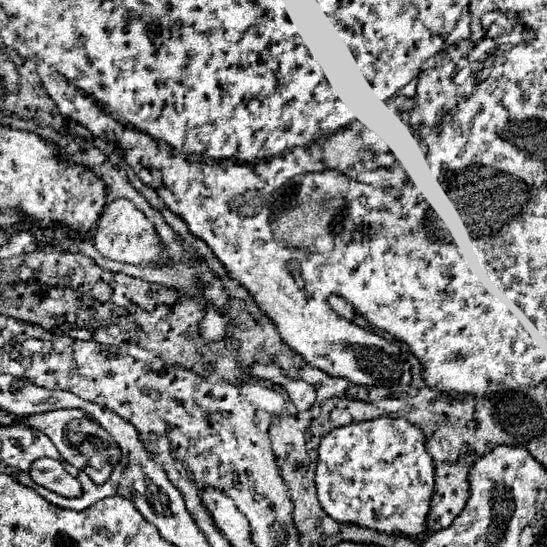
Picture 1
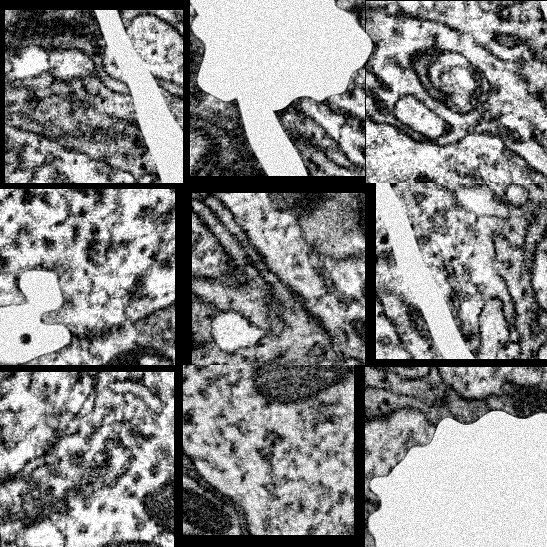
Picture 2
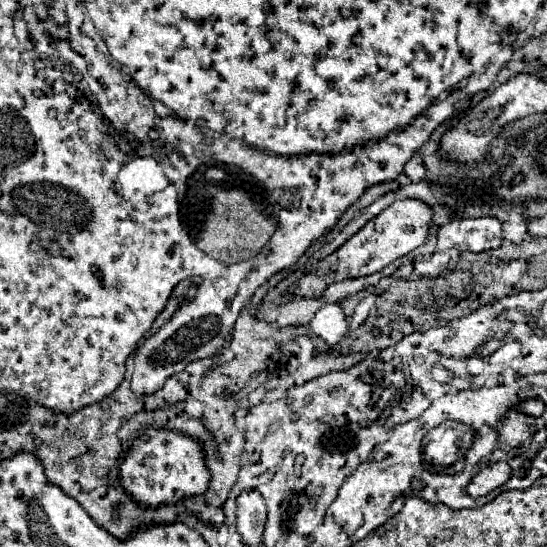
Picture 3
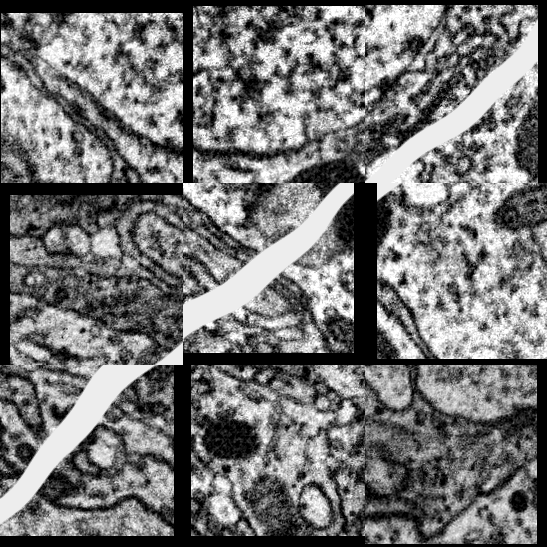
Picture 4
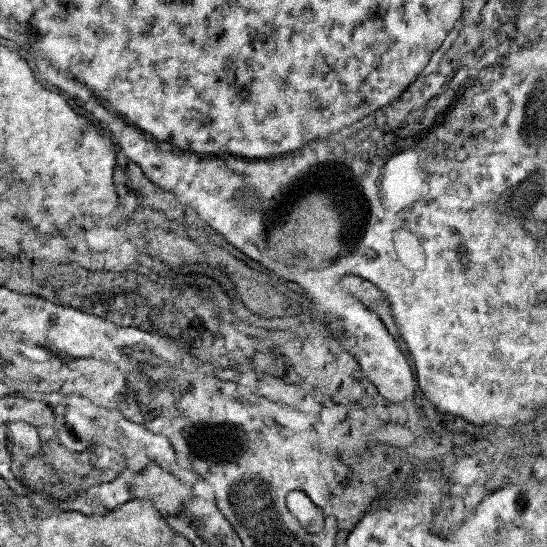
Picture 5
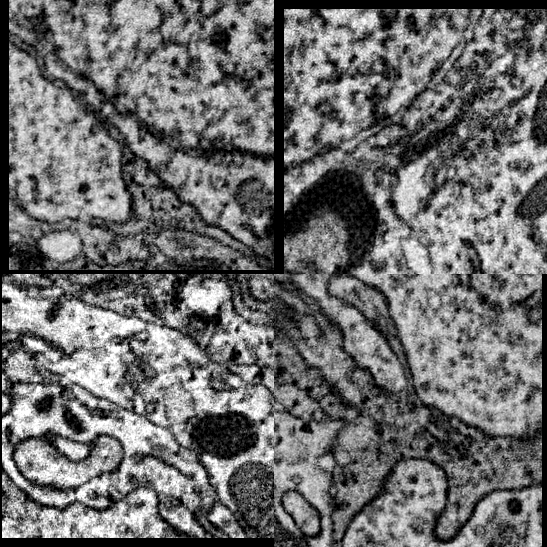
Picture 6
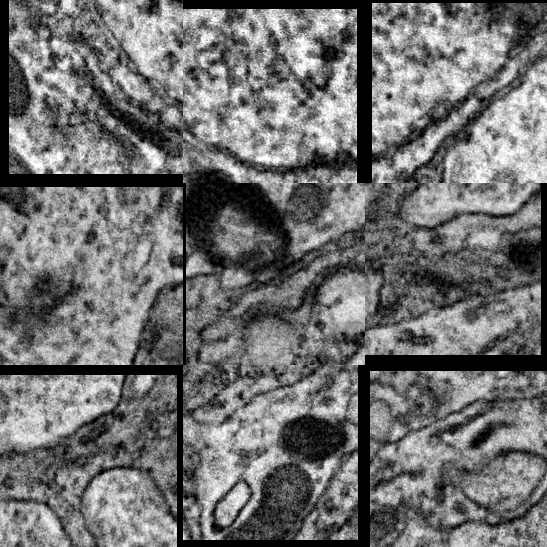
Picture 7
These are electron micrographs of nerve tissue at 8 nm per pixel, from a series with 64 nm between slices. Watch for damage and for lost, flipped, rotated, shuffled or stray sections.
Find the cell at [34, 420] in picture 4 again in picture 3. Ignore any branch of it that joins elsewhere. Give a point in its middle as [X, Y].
[533, 408]

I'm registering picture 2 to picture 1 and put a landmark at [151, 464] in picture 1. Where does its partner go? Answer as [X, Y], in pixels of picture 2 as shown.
[521, 95]

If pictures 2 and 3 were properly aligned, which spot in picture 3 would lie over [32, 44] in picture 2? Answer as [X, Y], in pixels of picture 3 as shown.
[511, 213]

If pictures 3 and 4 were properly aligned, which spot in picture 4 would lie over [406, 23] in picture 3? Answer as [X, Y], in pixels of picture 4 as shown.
[133, 27]

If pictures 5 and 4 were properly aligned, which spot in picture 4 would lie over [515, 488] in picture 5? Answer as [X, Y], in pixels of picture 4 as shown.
[510, 491]

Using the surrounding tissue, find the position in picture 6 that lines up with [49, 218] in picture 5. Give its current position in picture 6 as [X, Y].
[58, 214]

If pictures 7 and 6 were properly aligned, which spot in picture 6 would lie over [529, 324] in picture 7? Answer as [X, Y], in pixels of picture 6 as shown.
[13, 324]

